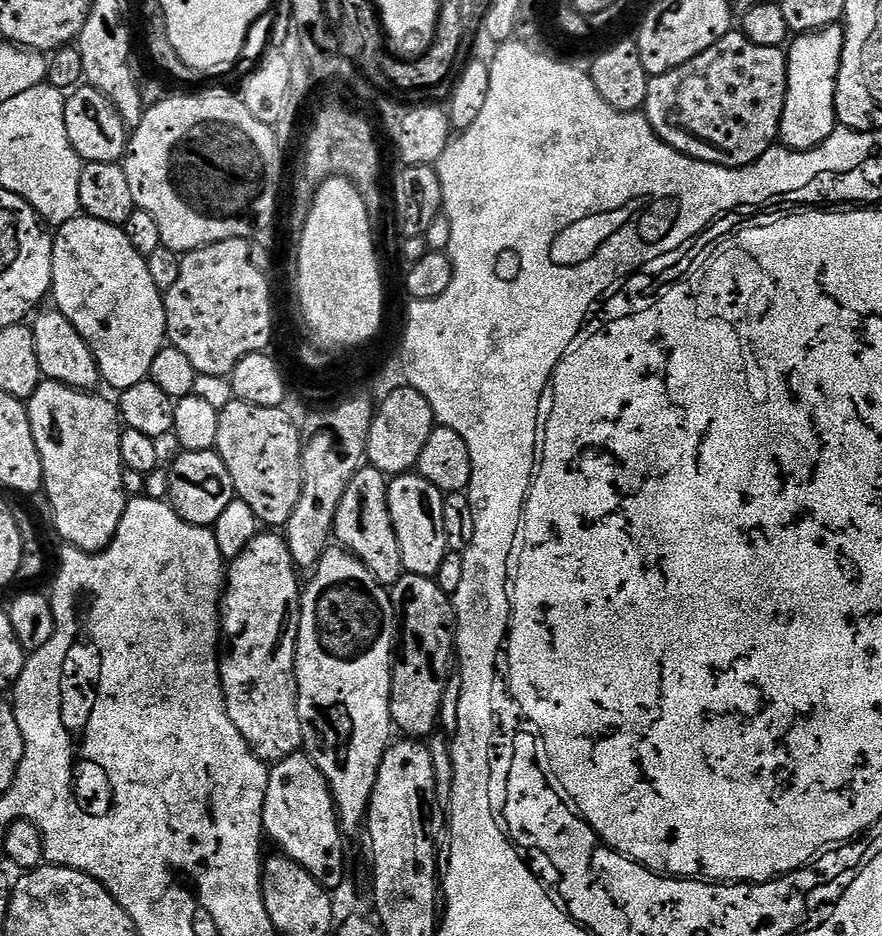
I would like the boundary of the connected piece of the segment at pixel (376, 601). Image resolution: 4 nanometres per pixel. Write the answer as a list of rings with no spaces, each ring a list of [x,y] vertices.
[[[329,546],[322,558],[311,569],[312,576],[303,585],[300,593],[300,625],[298,626],[298,638],[296,639],[296,693],[298,694],[298,718],[302,722],[302,734],[304,742],[303,751],[316,763],[318,770],[326,778],[326,782],[332,788],[332,797],[336,803],[336,815],[340,818],[341,829],[345,833],[361,831],[368,815],[368,803],[372,800],[374,782],[378,778],[380,763],[384,757],[384,751],[390,747],[393,739],[394,725],[390,714],[390,694],[392,693],[392,665],[394,663],[394,649],[398,644],[398,621],[396,611],[392,605],[392,598],[389,589],[370,574],[370,570],[364,563],[353,556],[343,546]]]

